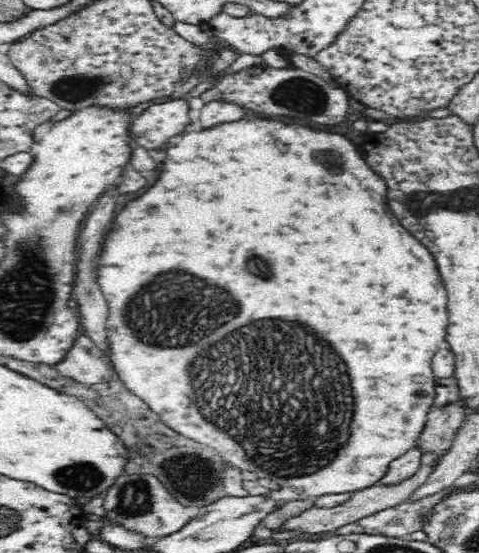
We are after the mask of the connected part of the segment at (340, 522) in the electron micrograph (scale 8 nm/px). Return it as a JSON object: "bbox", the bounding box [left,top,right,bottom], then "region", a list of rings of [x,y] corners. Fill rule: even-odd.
{"bbox":[281,459,439,535],"region":[[[437,459],[433,465],[422,465],[411,478],[407,478],[407,480],[405,480],[405,482],[401,482],[400,485],[385,486],[384,484],[375,484],[371,487],[365,487],[364,489],[353,492],[347,502],[340,504],[339,506],[335,506],[335,508],[321,508],[317,506],[308,508],[305,512],[299,514],[299,516],[289,518],[289,520],[281,526],[281,530],[306,532],[311,535],[331,532],[332,530],[337,530],[337,528],[347,526],[352,522],[371,516],[371,514],[375,514],[376,512],[385,510],[386,508],[391,508],[404,503],[410,498],[411,494],[413,494],[413,492],[415,492],[415,490],[417,490],[417,488],[419,488],[428,479],[428,476],[431,474],[431,471],[437,464],[438,460],[439,459]]]}

